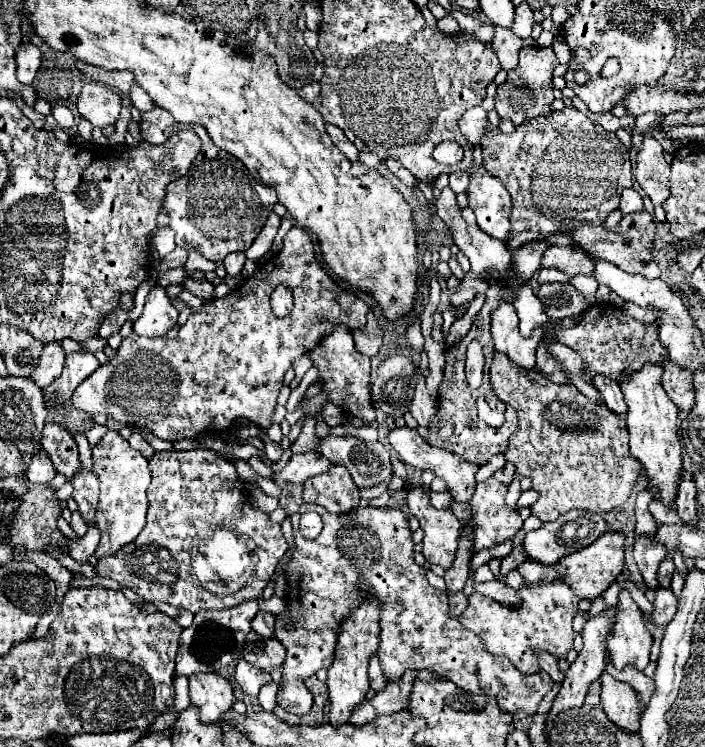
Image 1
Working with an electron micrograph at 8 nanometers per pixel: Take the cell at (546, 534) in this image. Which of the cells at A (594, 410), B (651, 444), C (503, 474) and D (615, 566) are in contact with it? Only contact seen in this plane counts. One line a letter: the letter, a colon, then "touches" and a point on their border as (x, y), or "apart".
A: touches (573, 509)
B: apart
C: apart
D: touches (568, 554)

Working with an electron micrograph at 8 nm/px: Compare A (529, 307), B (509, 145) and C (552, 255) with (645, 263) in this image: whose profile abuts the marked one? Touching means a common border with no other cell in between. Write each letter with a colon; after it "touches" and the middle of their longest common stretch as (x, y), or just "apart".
A: apart
B: touches (581, 227)
C: touches (585, 250)

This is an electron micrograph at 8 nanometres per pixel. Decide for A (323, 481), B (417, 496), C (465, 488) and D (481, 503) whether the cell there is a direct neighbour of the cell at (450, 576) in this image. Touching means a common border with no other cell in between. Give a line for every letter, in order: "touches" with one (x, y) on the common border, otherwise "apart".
A: apart
B: touches (455, 552)
C: apart
D: touches (473, 538)

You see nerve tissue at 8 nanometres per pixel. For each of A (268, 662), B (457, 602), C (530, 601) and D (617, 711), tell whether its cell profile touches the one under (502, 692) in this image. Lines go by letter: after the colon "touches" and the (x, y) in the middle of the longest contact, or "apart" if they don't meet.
A: touches (284, 649)
B: touches (448, 610)
C: touches (494, 654)
D: apart

